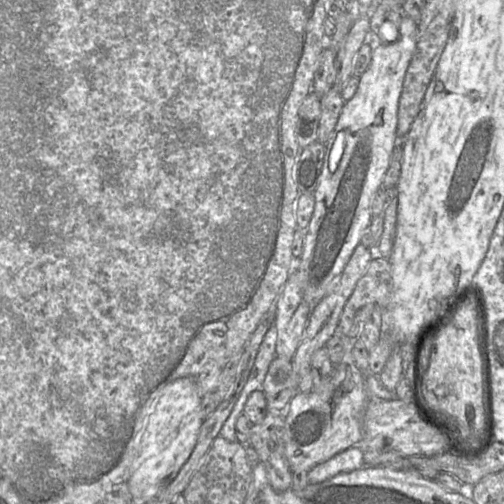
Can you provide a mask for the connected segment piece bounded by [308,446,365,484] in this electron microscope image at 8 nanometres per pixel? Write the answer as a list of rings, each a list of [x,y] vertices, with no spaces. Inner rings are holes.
[[[352,446],[338,453],[331,459],[316,465],[308,472],[309,484],[324,482],[340,473],[348,473],[365,466],[364,451],[358,446]]]

